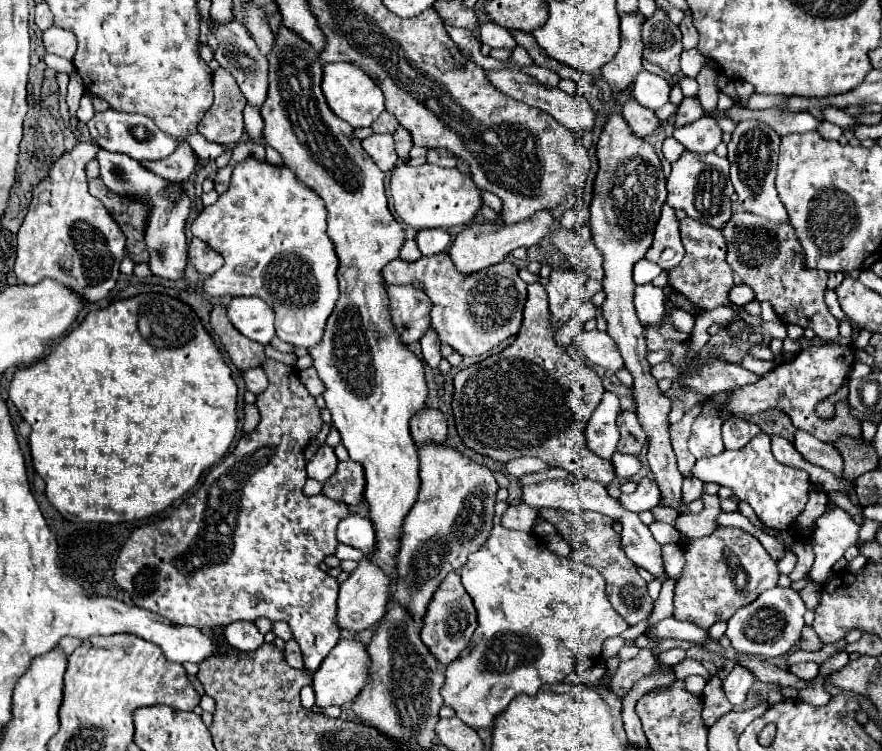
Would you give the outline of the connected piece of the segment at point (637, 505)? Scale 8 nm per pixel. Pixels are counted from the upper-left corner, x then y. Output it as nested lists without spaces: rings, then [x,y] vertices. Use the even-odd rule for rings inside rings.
[[[642,477],[642,481],[638,483],[638,489],[634,493],[630,493],[630,495],[620,493],[618,501],[628,511],[636,513],[644,510],[650,511],[650,509],[660,505],[660,491],[658,491],[656,481],[650,481],[648,477]]]

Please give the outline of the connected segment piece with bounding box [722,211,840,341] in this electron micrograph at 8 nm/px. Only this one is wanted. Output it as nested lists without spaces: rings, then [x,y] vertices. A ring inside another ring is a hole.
[[[738,211],[724,225],[722,233],[728,247],[726,263],[754,291],[758,301],[768,301],[774,307],[782,323],[812,329],[824,341],[836,341],[840,337],[838,319],[830,315],[824,303],[828,273],[804,265],[804,251],[790,223],[766,223],[760,215]]]

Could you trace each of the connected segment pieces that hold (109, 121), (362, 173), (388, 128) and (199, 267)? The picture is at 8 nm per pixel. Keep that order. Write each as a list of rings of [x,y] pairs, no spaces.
[[[108,109],[102,113],[94,113],[94,117],[88,121],[88,129],[90,135],[94,137],[94,141],[106,149],[106,151],[118,151],[124,155],[130,155],[132,159],[164,159],[166,155],[170,155],[174,151],[174,147],[178,147],[178,143],[164,135],[150,117],[146,115],[134,115],[134,113],[124,113],[124,111],[116,111],[116,109]]]
[[[280,27],[276,35],[276,45],[268,57],[270,63],[270,89],[268,99],[262,105],[264,117],[264,141],[274,147],[288,169],[292,169],[298,179],[314,189],[326,203],[328,211],[328,237],[336,245],[336,253],[340,259],[338,281],[340,281],[340,301],[334,307],[324,331],[324,339],[318,347],[310,349],[314,357],[314,367],[320,379],[326,385],[324,401],[332,413],[332,423],[342,437],[342,445],[348,449],[350,459],[362,463],[364,467],[364,501],[370,509],[370,521],[376,529],[376,547],[372,553],[372,561],[388,575],[392,581],[398,579],[396,571],[396,555],[400,551],[400,535],[402,521],[412,509],[412,503],[418,497],[420,489],[420,461],[414,439],[410,435],[408,421],[410,417],[426,407],[428,387],[424,381],[424,365],[422,361],[406,349],[406,345],[394,333],[388,313],[386,287],[382,279],[382,267],[398,257],[398,251],[404,243],[404,229],[388,211],[388,201],[384,195],[384,173],[376,167],[376,163],[366,155],[360,147],[360,141],[352,135],[352,127],[342,123],[342,119],[334,117],[326,99],[320,91],[322,83],[322,63],[318,53],[300,37],[296,37],[286,27]]]
[[[384,111],[374,123],[372,123],[372,131],[374,133],[394,133],[398,129],[398,119],[394,119],[394,115],[390,115],[388,111]]]
[[[196,237],[190,241],[188,257],[190,257],[190,263],[196,267],[196,271],[206,277],[216,273],[224,265],[222,255],[216,253],[212,247],[208,247],[204,241],[200,241]]]

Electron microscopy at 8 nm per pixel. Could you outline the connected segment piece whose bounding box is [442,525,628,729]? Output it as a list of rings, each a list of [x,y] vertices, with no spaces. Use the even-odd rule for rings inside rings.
[[[494,525],[488,541],[462,565],[460,577],[478,611],[478,627],[470,647],[448,665],[442,697],[446,705],[454,707],[456,717],[474,729],[492,727],[496,715],[500,715],[516,695],[534,695],[542,685],[560,683],[570,673],[590,667],[590,663],[601,657],[602,643],[628,629],[628,623],[606,599],[606,583],[596,569],[570,557],[558,557],[544,541],[524,531]]]

